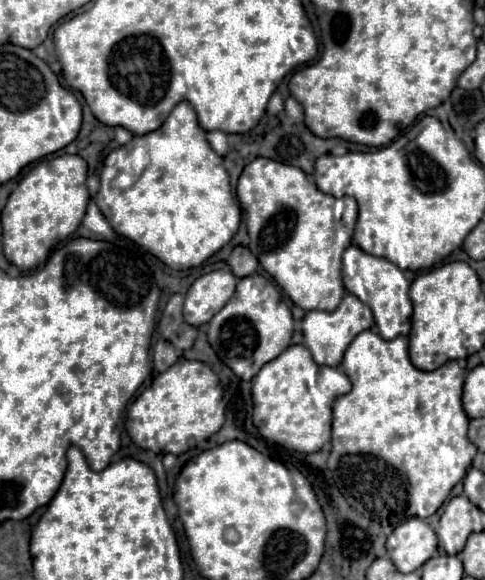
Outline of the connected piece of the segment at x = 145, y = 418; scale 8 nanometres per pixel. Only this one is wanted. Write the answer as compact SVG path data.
M179 359L165 373L157 375L149 389L145 389L127 411L127 433L133 443L141 449L149 449L153 453L179 455L193 449L199 442L209 439L213 433L221 429L225 421L225 405L223 405L223 389L219 385L219 377L213 369L201 361Z

